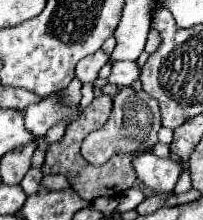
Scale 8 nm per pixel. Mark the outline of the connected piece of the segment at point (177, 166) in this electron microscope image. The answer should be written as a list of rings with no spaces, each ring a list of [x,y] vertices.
[[[139,153],[133,157],[133,169],[139,181],[143,181],[149,189],[157,193],[171,193],[183,163],[175,163],[171,159],[161,159],[153,153]]]

